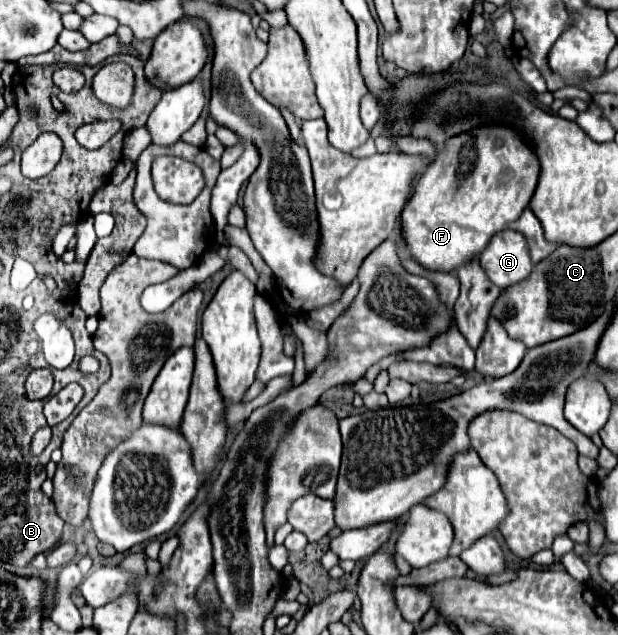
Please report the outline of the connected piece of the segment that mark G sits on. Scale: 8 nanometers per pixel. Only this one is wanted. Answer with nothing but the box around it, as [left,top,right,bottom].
[480,230,532,288]

